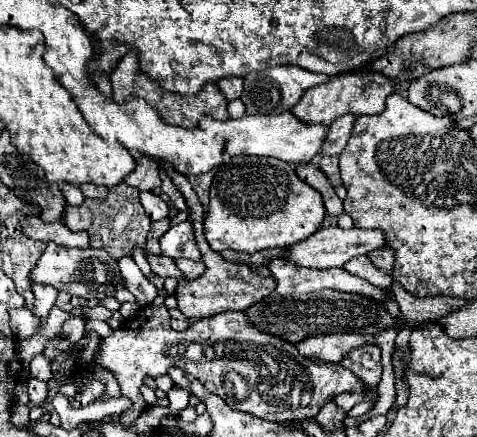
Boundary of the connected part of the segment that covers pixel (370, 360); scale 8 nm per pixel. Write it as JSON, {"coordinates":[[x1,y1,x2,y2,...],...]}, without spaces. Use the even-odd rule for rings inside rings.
{"coordinates":[[364,344,346,358,340,360,340,364,348,370,352,370,364,384,368,386,378,386,380,374,382,374,382,364,380,364,380,348,374,344]]}

